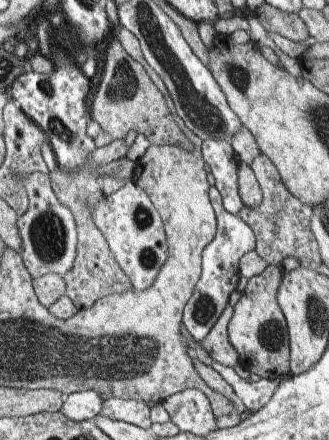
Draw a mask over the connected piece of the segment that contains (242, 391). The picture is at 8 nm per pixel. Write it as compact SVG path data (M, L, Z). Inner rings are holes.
M213 360L210 366L234 388L241 402L252 411L259 410L262 406L265 406L271 400L280 383L279 378L260 378L260 380L251 382L249 379L239 376L231 366L222 365L216 360Z

